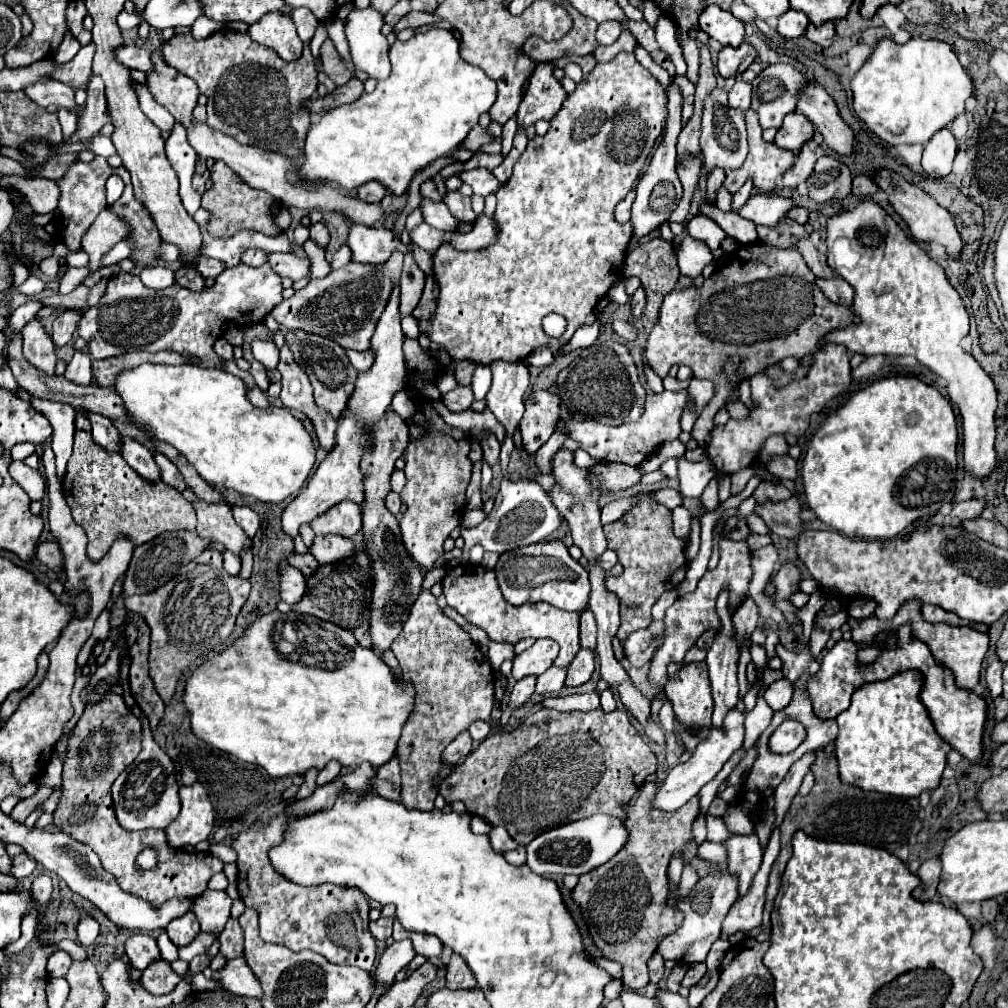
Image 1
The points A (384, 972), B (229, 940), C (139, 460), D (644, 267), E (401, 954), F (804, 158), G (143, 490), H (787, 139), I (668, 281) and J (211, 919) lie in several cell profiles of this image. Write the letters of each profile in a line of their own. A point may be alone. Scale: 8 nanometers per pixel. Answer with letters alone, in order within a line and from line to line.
A E
B
C
D I
F
G
H
J

